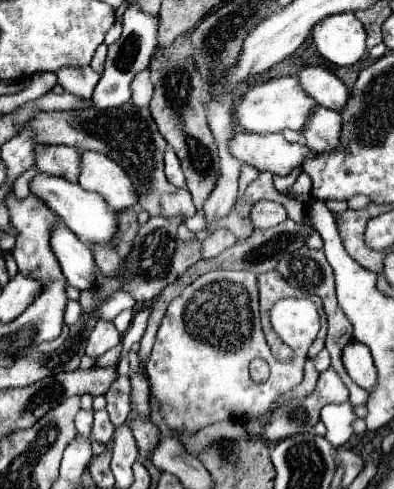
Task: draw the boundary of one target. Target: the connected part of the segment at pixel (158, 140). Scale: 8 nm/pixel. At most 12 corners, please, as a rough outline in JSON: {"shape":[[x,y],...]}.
{"shape":[[149,108],[39,112],[39,144],[123,166],[151,216],[195,214],[163,176],[167,142]]}

